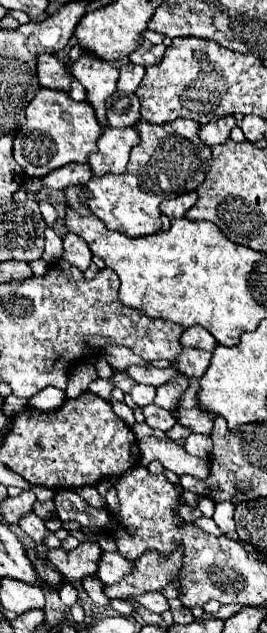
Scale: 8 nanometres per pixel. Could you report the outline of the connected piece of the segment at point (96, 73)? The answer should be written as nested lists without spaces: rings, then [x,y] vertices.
[[[83,49],[81,57],[71,65],[71,73],[87,89],[87,101],[93,105],[99,123],[105,127],[105,101],[117,87],[119,69]]]

